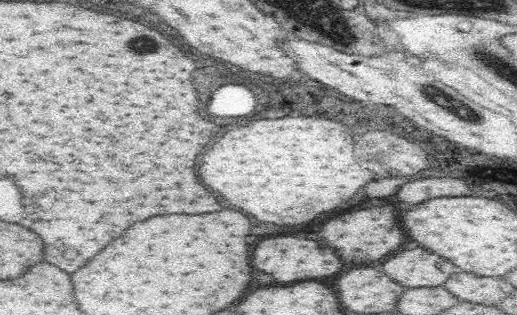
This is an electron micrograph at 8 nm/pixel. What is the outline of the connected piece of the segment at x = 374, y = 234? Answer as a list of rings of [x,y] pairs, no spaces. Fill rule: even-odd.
[[[376,207],[376,209],[360,209],[342,213],[326,223],[322,223],[320,231],[316,231],[318,243],[322,247],[334,249],[344,261],[374,261],[380,259],[400,247],[400,233],[396,233],[396,213],[392,207]]]

